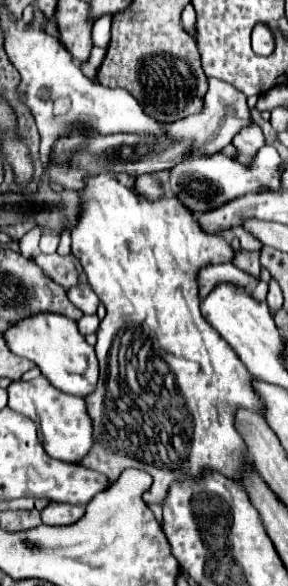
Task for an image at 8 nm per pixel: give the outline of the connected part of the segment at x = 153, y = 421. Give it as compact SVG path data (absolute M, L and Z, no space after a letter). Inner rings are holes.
M128 173L88 175L84 189L78 191L82 213L72 229L72 253L80 259L90 287L106 307L96 343L100 379L96 391L84 397L88 415L92 415L94 445L92 453L88 453L80 465L104 473L108 485L130 467L150 473L154 483L142 495L150 505L164 501L174 479L198 475L206 467L240 481L240 473L248 469L248 451L234 429L234 413L240 407L260 411L262 403L250 385L250 373L244 363L200 313L196 273L204 265L232 261L234 251L230 243L220 233L204 233L198 219L174 193L166 193L156 201L136 193L136 179L138 175ZM140 331L146 335L144 347L148 349L150 361L162 359L166 365L140 365L140 351L146 359Z

